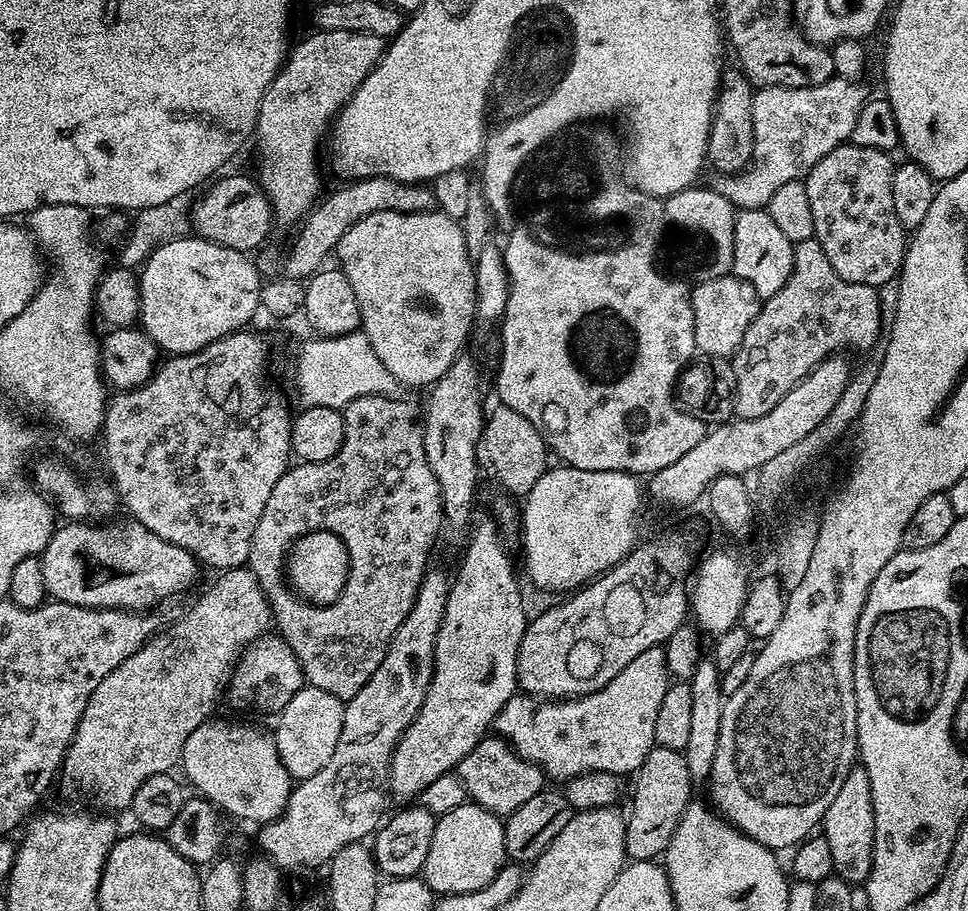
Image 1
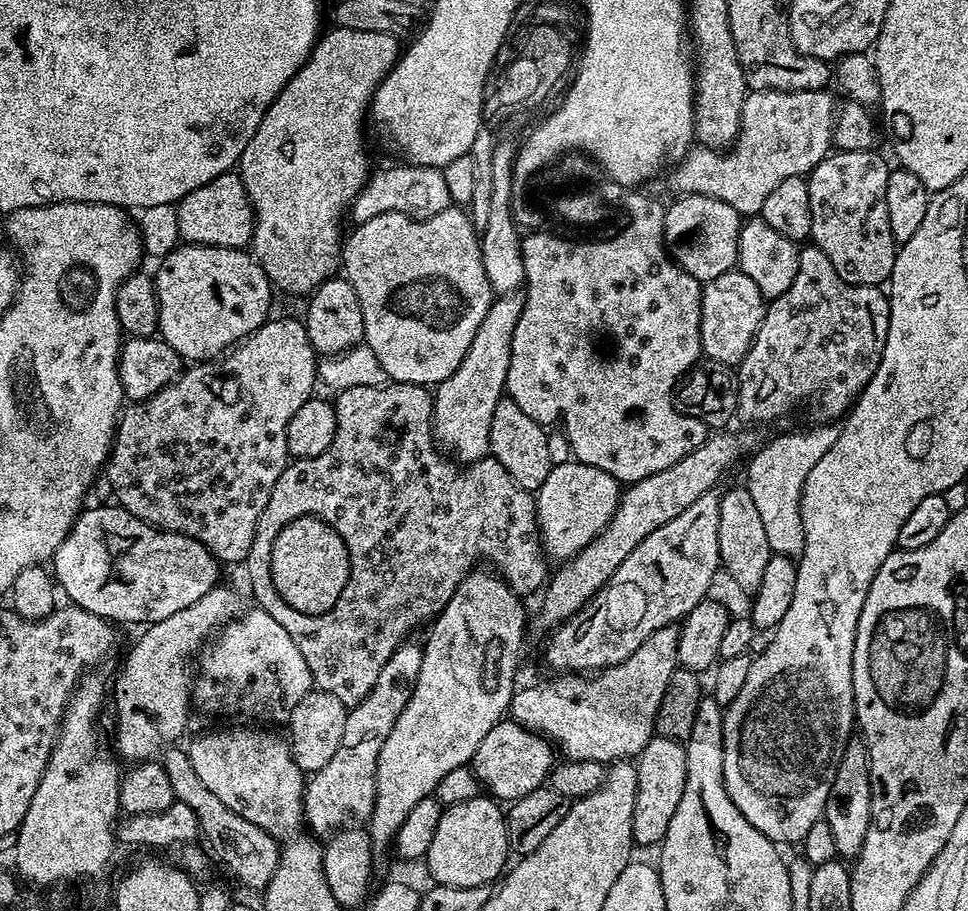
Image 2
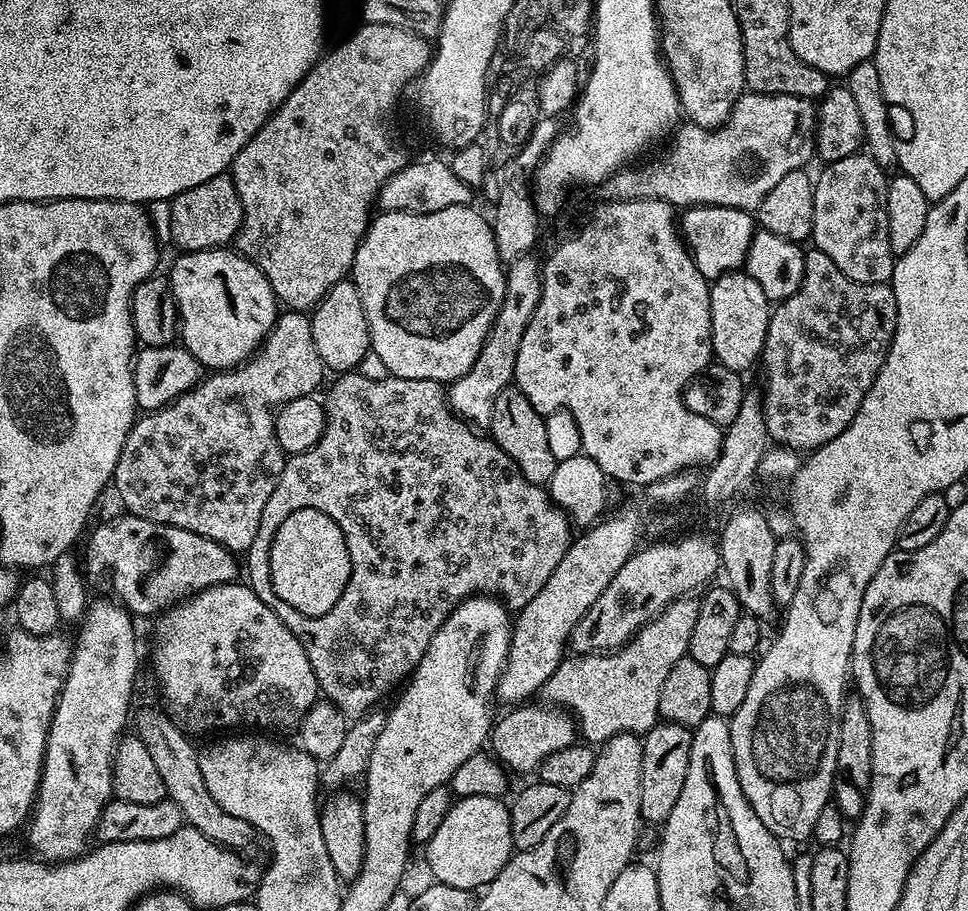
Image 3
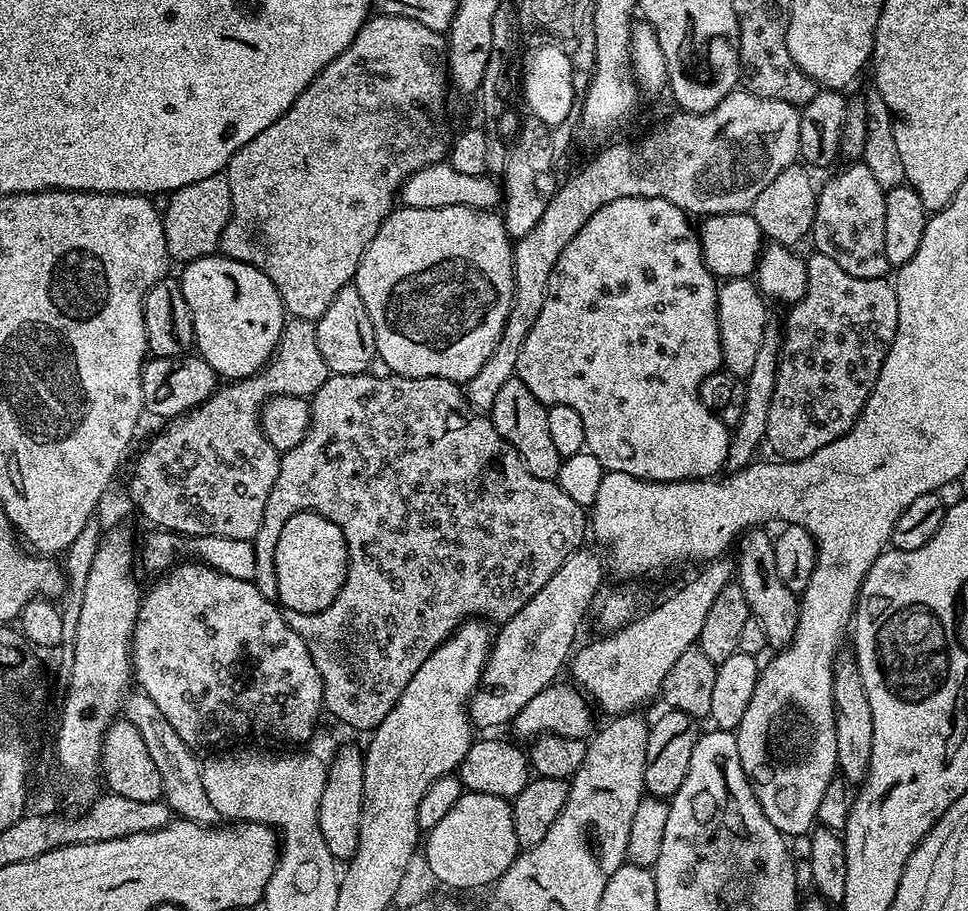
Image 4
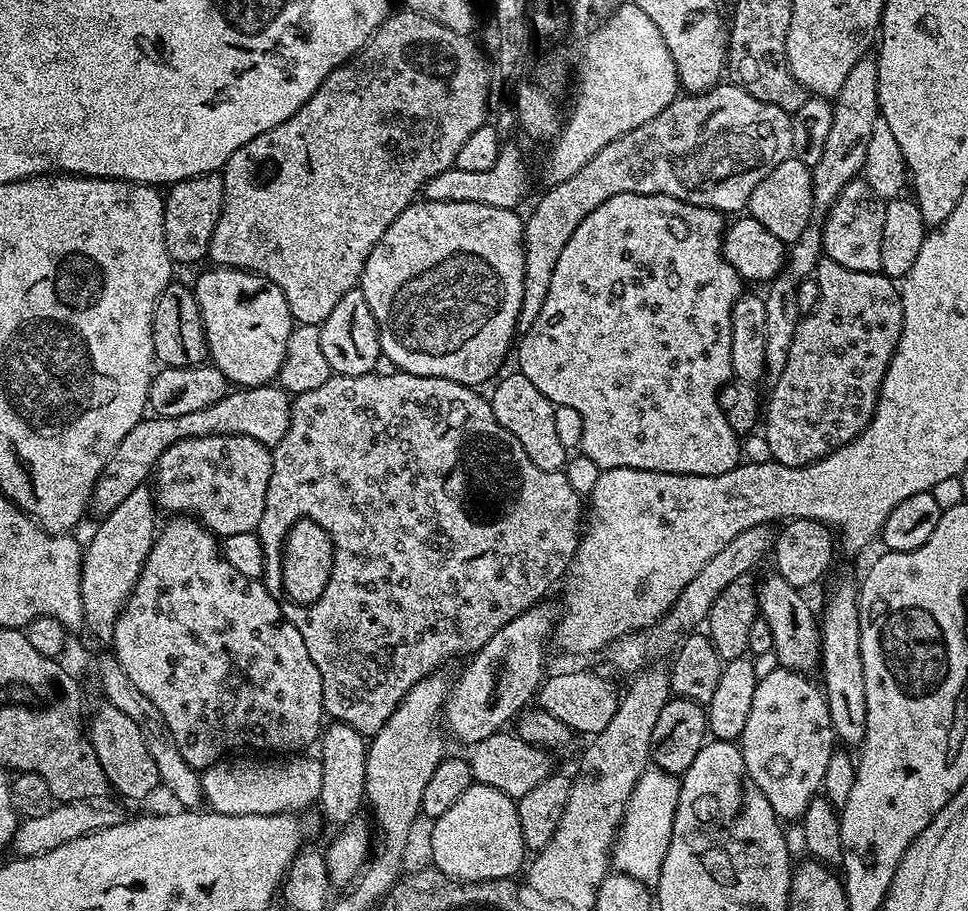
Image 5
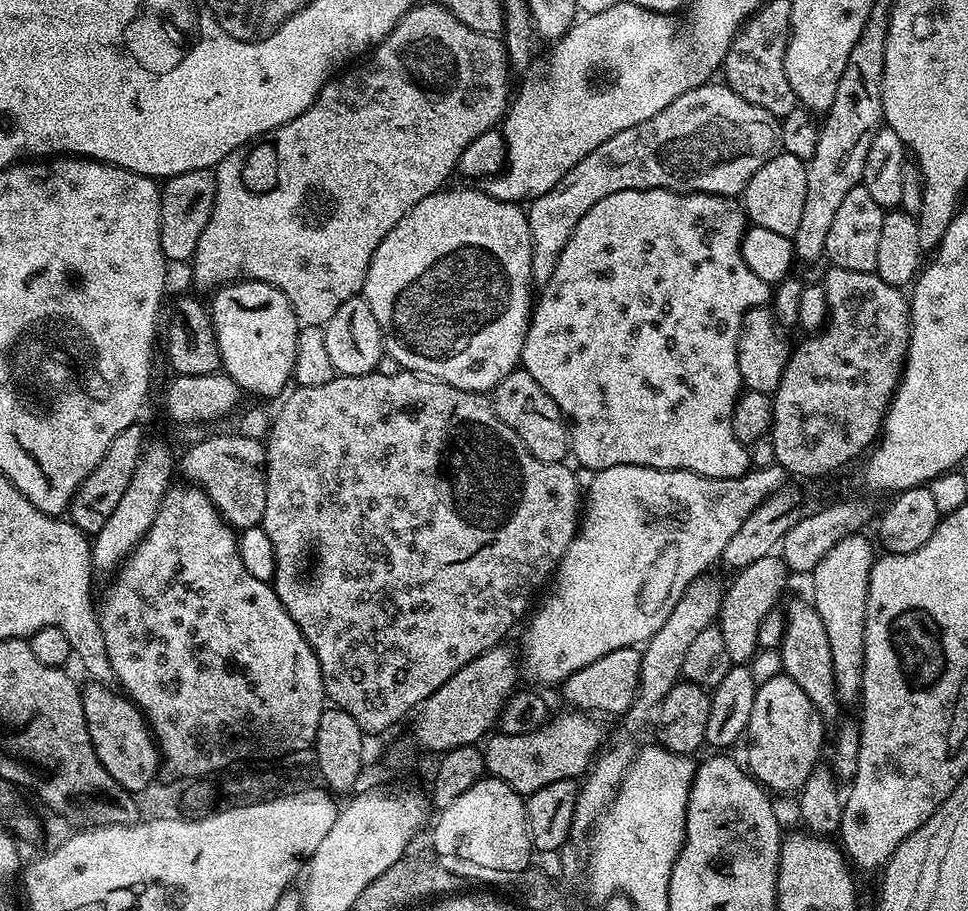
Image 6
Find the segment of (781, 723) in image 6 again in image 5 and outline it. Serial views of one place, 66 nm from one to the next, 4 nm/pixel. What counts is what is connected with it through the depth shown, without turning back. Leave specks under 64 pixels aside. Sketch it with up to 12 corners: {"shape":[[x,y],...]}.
{"shape":[[757,679],[738,747],[781,821],[821,791],[837,744],[824,690]]}

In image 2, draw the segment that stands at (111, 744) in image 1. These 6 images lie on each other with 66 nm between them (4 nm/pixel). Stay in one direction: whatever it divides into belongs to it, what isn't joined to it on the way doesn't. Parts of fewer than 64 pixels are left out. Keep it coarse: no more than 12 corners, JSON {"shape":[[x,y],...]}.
{"shape":[[232,588],[147,625],[110,688],[115,751],[155,761],[193,707],[188,663],[242,612]]}

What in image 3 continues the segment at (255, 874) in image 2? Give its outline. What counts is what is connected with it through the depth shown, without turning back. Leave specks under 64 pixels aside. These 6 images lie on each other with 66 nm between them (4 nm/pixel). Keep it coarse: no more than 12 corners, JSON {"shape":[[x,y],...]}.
{"shape":[[171,716],[134,732],[187,827],[231,850],[258,839],[214,802],[200,752]]}

